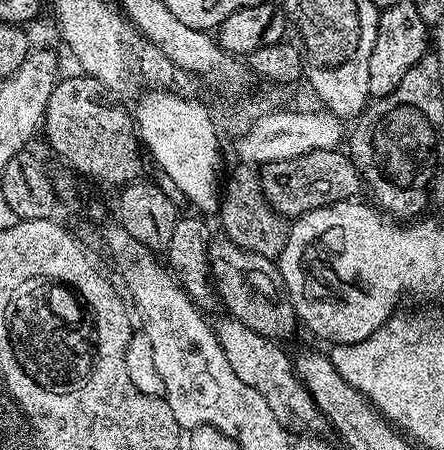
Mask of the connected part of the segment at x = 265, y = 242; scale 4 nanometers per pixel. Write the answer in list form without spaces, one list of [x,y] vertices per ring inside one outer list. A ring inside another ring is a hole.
[[[235,165],[231,176],[226,176],[221,187],[222,195],[219,201],[217,220],[223,226],[222,234],[230,238],[241,249],[262,257],[278,260],[279,254],[287,244],[289,230],[288,220],[269,206],[263,195],[263,184],[256,168],[251,165]]]

